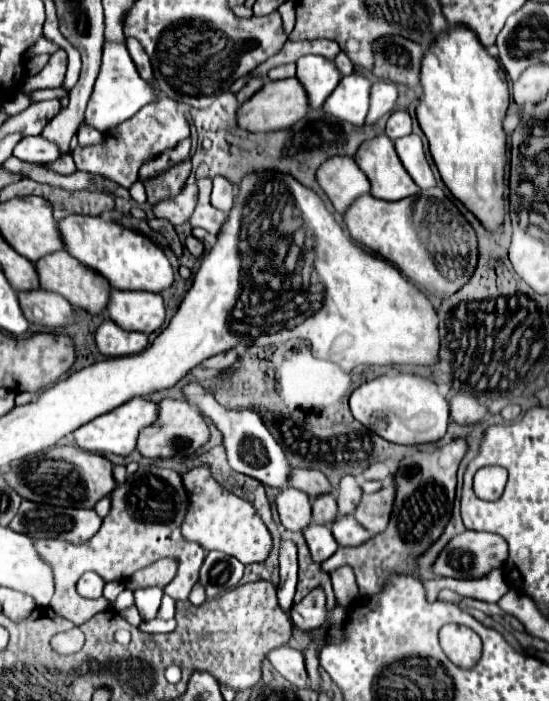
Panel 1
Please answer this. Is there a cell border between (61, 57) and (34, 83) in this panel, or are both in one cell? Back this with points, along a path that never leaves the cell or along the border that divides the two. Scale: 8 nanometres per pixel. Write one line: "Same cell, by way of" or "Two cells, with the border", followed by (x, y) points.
Same cell, by way of (40, 82)

